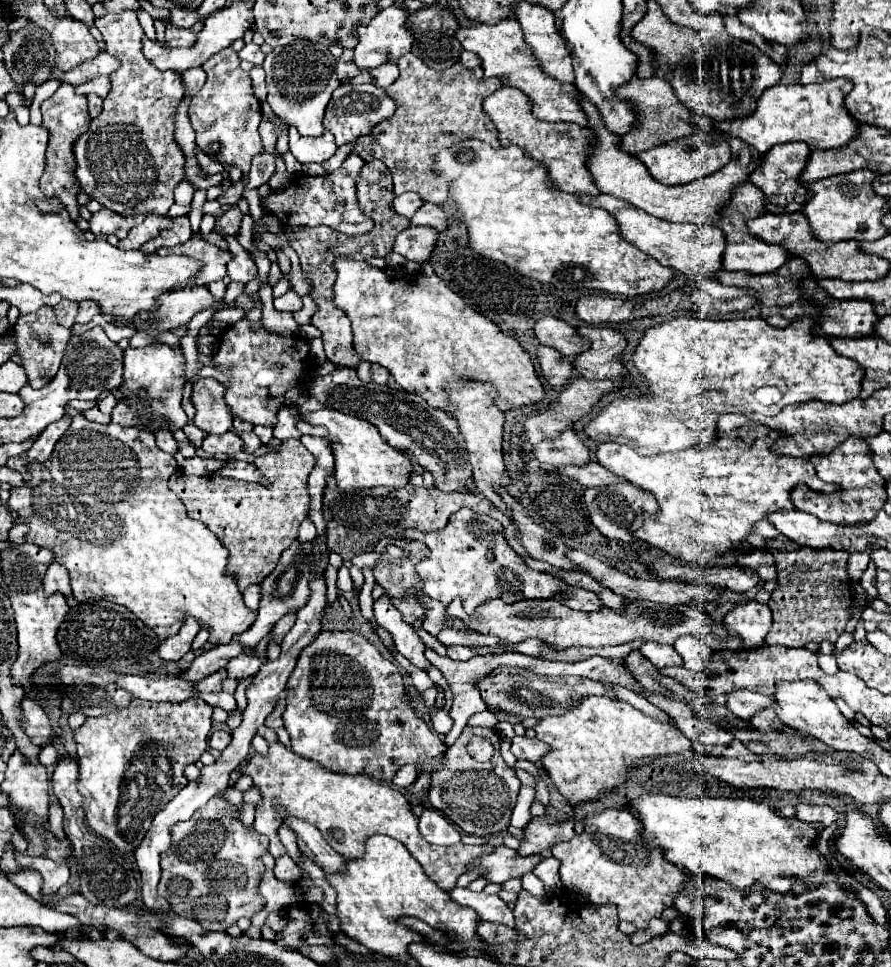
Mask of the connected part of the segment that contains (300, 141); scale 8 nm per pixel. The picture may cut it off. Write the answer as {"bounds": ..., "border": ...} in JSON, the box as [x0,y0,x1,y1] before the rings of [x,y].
{"bounds":[290,125,336,163],"border":[[[294,125],[290,127],[290,151],[300,163],[322,163],[336,151],[334,135],[324,131],[322,137],[302,137]]]}

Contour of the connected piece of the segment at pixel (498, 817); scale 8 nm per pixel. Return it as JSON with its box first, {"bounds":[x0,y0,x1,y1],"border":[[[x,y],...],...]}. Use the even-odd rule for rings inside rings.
{"bounds":[428,725,522,837],"border":[[[466,725],[462,735],[456,739],[456,743],[446,751],[444,769],[432,775],[432,787],[428,791],[428,801],[432,803],[436,811],[448,817],[464,833],[486,837],[486,835],[502,833],[510,825],[510,815],[516,805],[522,783],[516,777],[516,771],[508,767],[504,759],[500,757],[500,739],[502,737],[494,729]],[[484,733],[494,743],[494,755],[486,763],[478,763],[468,755],[466,743],[470,741],[472,735],[484,735]]]}

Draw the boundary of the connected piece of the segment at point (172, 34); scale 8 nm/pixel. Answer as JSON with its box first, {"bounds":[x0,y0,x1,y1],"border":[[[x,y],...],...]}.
{"bounds":[166,25,196,47],"border":[[[176,25],[166,27],[166,43],[170,47],[190,47],[196,41],[196,33],[192,33],[190,29],[180,29]]]}

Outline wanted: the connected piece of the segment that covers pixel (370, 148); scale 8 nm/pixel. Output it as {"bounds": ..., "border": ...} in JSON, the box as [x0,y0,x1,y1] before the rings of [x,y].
{"bounds":[354,53,504,205],"border":[[[412,53],[398,59],[400,77],[386,89],[396,101],[396,113],[372,129],[372,133],[356,141],[354,153],[364,161],[380,159],[388,165],[394,177],[394,193],[402,195],[406,191],[418,193],[424,201],[442,205],[448,199],[450,179],[434,175],[434,157],[464,139],[480,139],[492,147],[500,147],[494,123],[482,109],[482,101],[504,87],[498,79],[486,79],[482,67],[466,69],[456,63],[450,69],[438,73],[426,67]]]}

